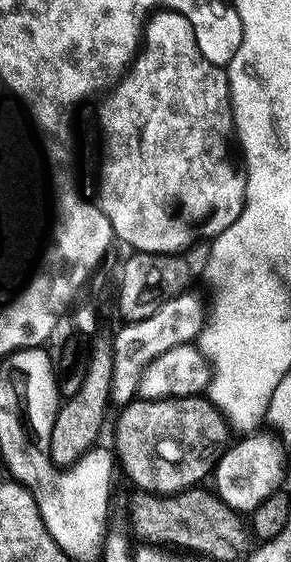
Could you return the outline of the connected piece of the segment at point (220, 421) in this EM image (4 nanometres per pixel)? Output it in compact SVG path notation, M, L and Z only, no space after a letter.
M206 397L137 398L124 403L120 410L121 415L113 426L112 453L138 491L177 494L204 483L201 481L208 474L210 477L226 445L227 423Z

